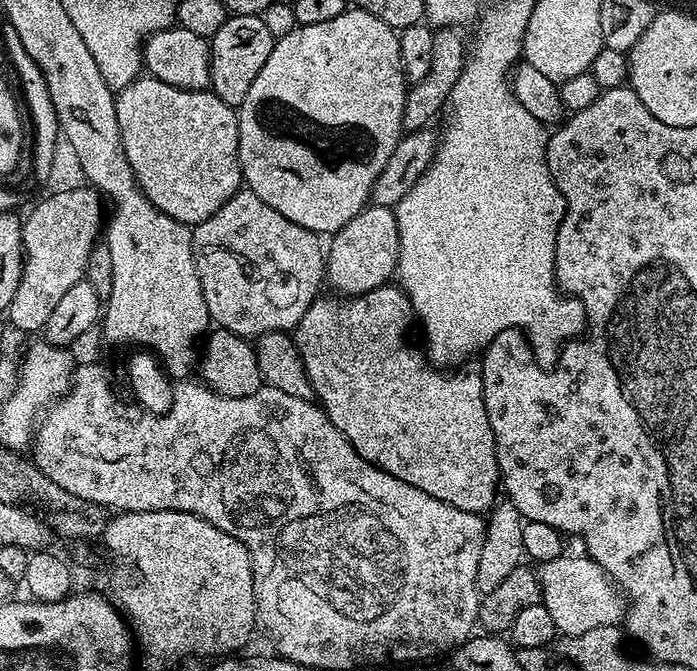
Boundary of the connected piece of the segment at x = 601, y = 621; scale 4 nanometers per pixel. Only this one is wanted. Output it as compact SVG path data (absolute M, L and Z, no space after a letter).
M565 554L550 562L540 564L540 599L550 610L554 626L561 637L586 634L586 630L598 630L598 626L619 625L624 619L626 600L612 579L590 559L587 554Z

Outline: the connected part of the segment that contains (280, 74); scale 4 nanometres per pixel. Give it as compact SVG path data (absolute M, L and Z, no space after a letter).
M349 7L330 22L317 22L314 26L298 26L290 30L290 34L273 43L270 58L266 58L266 66L258 70L258 78L254 78L254 86L250 86L250 94L246 94L246 98L238 106L240 175L247 191L258 194L258 198L262 198L266 206L274 206L278 214L290 218L290 222L298 222L298 226L306 226L306 230L317 234L337 232L342 226L346 226L346 222L350 222L350 218L357 216L366 207L378 174L382 174L386 162L390 162L390 154L394 154L394 146L398 146L404 132L403 106L407 92L397 29L386 26L386 22L374 18L374 14L363 12L360 8Z

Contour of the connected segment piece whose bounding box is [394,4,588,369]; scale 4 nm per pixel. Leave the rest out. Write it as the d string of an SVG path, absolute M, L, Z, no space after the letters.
M520 4L517 8L508 8L505 10L501 16L496 16L492 20L492 28L484 28L480 32L480 37L476 40L476 45L471 45L470 54L465 55L464 58L464 70L461 76L454 84L454 88L450 90L448 96L448 101L446 103L446 111L443 113L442 120L444 118L444 136L439 137L436 152L432 156L432 161L430 166L422 174L422 178L418 178L418 182L412 187L406 194L406 198L399 200L395 206L396 221L398 222L398 232L400 238L400 257L398 258L398 266L396 267L396 276L398 277L399 287L403 288L404 293L407 294L408 300L412 303L412 311L414 313L415 319L420 320L424 323L424 340L428 343L428 348L426 347L426 355L431 361L431 363L437 366L456 366L459 360L464 360L467 356L472 356L479 353L481 350L487 348L488 343L498 334L502 334L502 330L510 330L511 328L519 328L521 330L526 330L526 335L528 337L528 343L532 350L532 357L536 360L536 363L542 368L555 368L558 361L561 359L562 351L560 352L560 347L563 346L567 340L572 340L576 335L583 333L585 331L586 325L588 323L588 316L584 313L584 304L581 300L576 299L574 296L569 296L567 294L562 294L557 282L556 282L556 267L554 266L554 250L556 249L556 239L558 238L558 226L562 222L564 217L564 209L566 207L562 194L558 190L558 186L554 182L554 178L550 174L548 169L548 163L546 162L546 150L548 149L548 138L550 135L549 129L542 122L538 122L538 118L534 118L534 114L530 114L530 110L526 110L526 106L522 106L522 102L518 102L515 91L512 87L512 81L510 79L510 73L513 71L514 65L521 59L523 50L523 40L524 35L527 30L527 22L529 15L529 5Z

